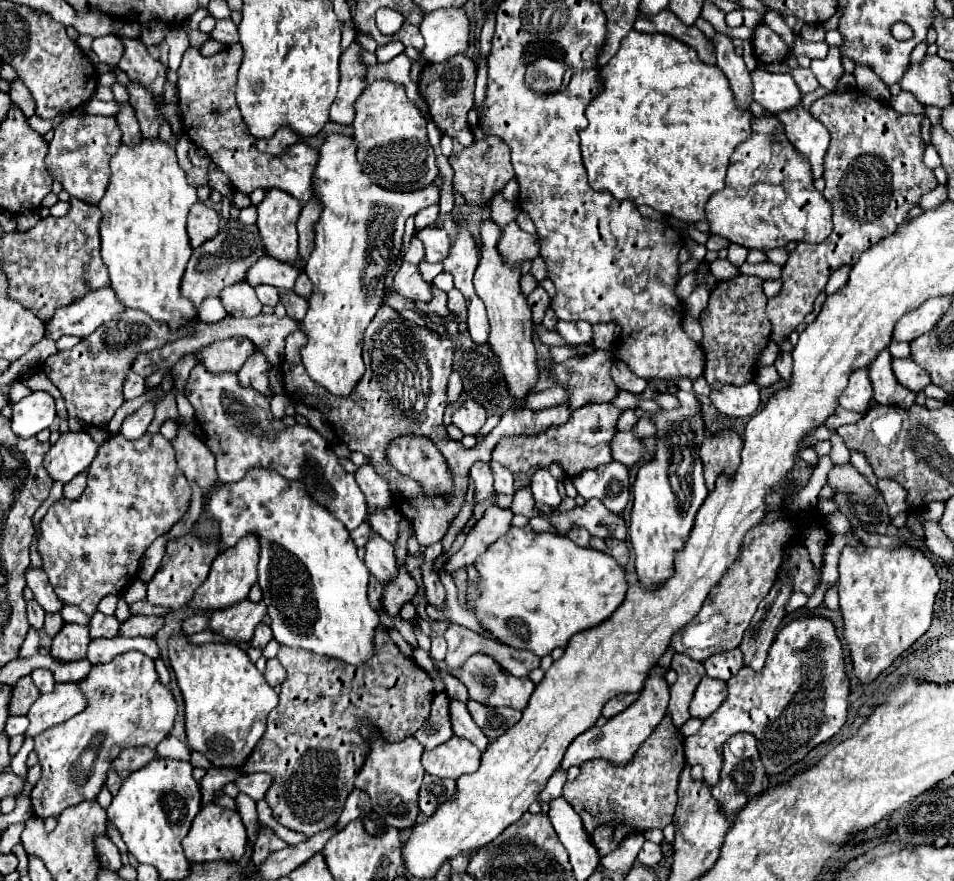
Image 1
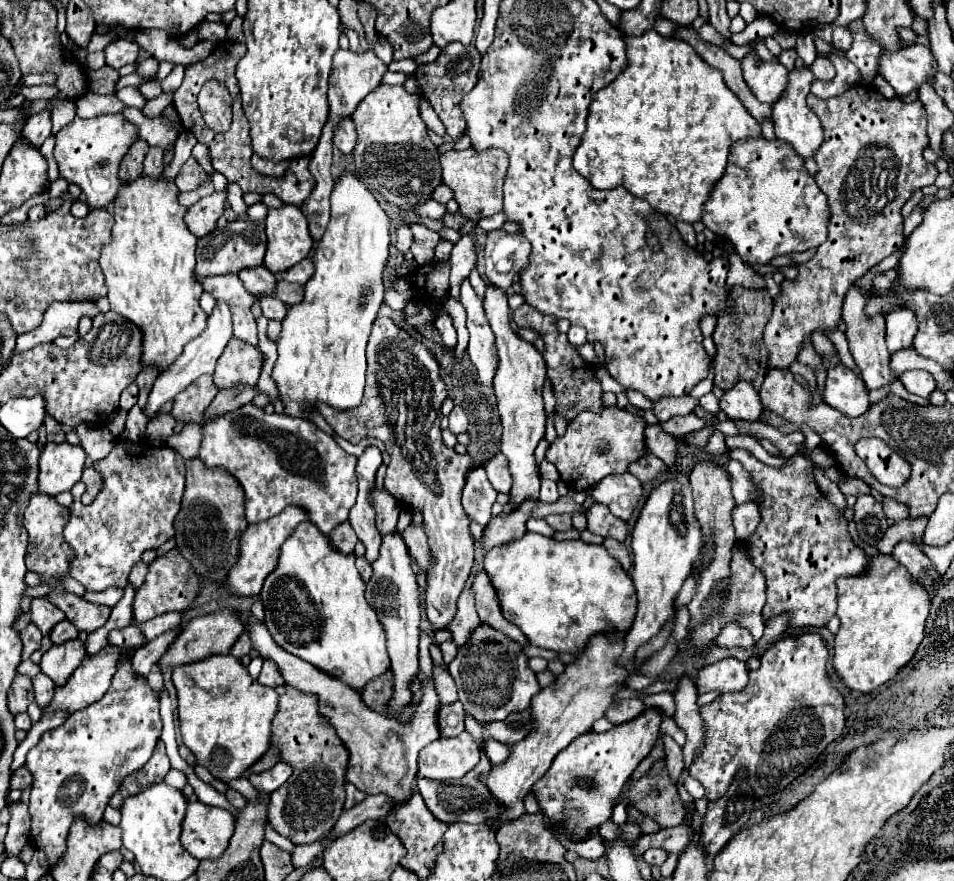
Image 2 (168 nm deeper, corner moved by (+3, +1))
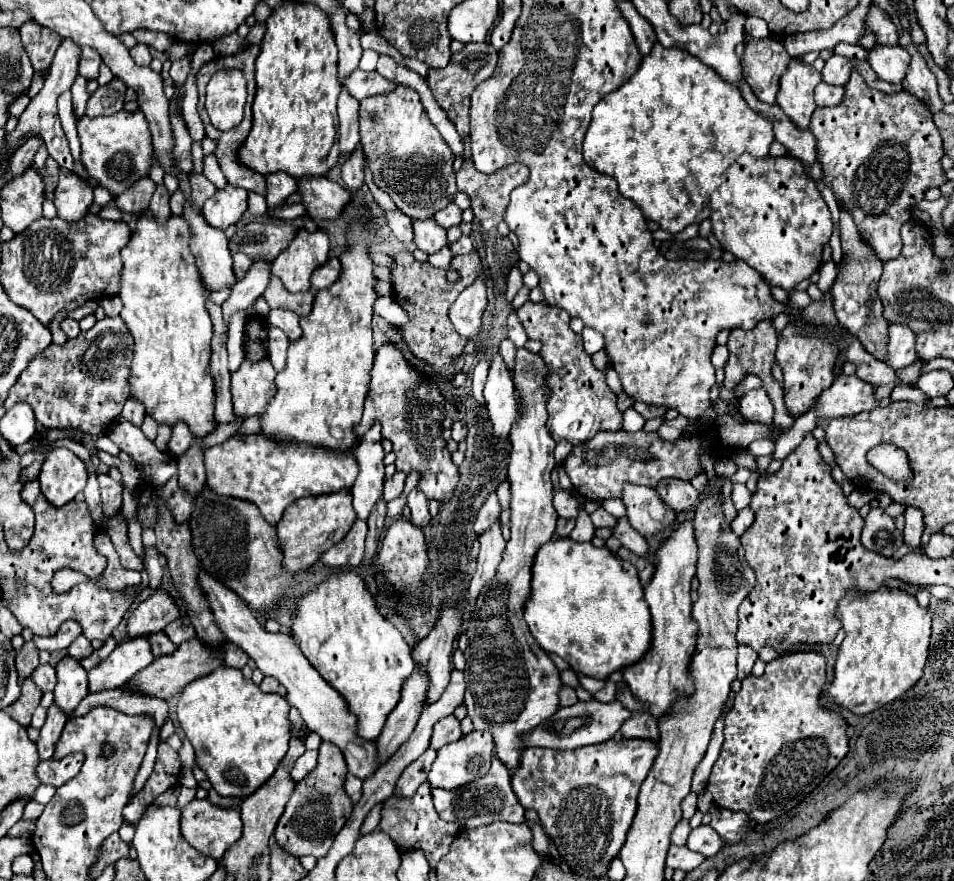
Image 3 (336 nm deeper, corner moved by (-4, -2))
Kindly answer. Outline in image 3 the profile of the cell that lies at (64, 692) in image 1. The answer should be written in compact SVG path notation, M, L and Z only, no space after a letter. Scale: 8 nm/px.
M133 638L117 646L107 660L89 672L89 692L101 692L127 684L139 670L153 662L147 638Z

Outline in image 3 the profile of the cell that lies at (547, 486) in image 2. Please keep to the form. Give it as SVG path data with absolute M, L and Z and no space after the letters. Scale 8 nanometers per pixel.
M555 492L555 498L553 498L553 504L555 504L555 510L561 518L567 518L567 520L577 520L579 516L579 504L573 496L569 496L567 492Z

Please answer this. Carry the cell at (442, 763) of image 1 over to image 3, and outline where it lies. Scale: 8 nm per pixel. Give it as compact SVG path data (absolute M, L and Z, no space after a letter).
M473 730L471 734L465 734L461 740L443 746L437 754L437 760L431 766L431 772L429 772L431 786L453 790L467 782L479 780L481 776L485 776L485 772L489 772L493 750L495 750L495 744L493 744L491 732L483 732L483 730Z

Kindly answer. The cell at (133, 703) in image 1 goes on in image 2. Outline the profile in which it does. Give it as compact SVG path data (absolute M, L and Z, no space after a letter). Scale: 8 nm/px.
M130 657L118 661L108 693L90 707L72 713L58 729L46 731L26 755L26 767L34 777L30 791L32 831L30 839L46 851L50 865L62 857L66 835L76 815L98 823L114 789L122 779L138 771L154 753L162 733L158 695L148 681L134 673Z

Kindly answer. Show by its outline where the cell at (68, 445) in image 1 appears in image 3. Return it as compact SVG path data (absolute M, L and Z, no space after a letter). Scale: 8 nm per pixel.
M55 448L49 452L41 474L41 492L49 504L61 508L85 488L87 470L85 464L67 448Z

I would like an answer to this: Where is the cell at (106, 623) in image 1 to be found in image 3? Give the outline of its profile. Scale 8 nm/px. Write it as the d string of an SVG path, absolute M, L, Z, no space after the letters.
M163 632L151 634L151 636L149 636L149 642L151 642L151 646L153 646L153 656L155 656L155 658L173 654L173 652L177 650L177 646L175 646Z

